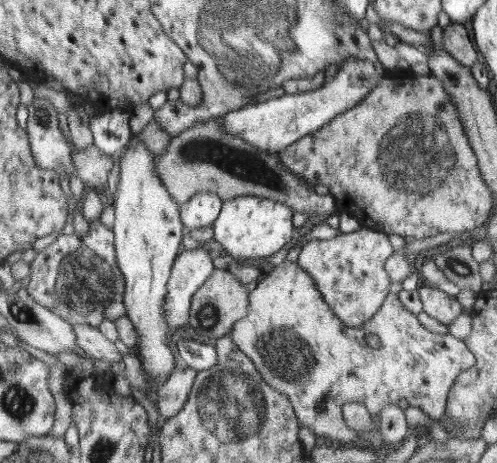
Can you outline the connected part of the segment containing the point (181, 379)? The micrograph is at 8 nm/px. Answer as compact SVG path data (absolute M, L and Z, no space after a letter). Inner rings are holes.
M183 365L172 372L171 376L158 388L157 407L162 422L175 417L183 410L198 374L199 371Z

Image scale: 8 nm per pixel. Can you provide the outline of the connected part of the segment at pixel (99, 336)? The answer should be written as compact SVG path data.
M75 324L72 328L76 334L76 344L90 357L108 362L124 360L116 345L108 340L97 327Z

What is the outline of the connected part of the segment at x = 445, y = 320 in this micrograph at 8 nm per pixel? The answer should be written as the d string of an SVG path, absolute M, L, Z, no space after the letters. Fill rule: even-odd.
M421 283L417 291L420 294L423 311L442 324L448 326L460 314L464 313L464 309L456 297L446 294L443 290L428 287Z

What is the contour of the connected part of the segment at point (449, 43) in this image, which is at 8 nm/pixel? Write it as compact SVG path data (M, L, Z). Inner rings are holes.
M451 22L443 30L443 35L443 50L447 51L447 54L452 58L456 58L456 62L460 62L462 66L471 69L479 61L480 54L472 45L470 34L464 24Z

